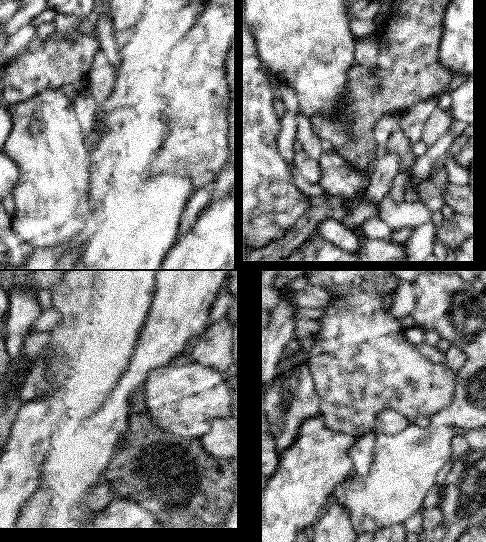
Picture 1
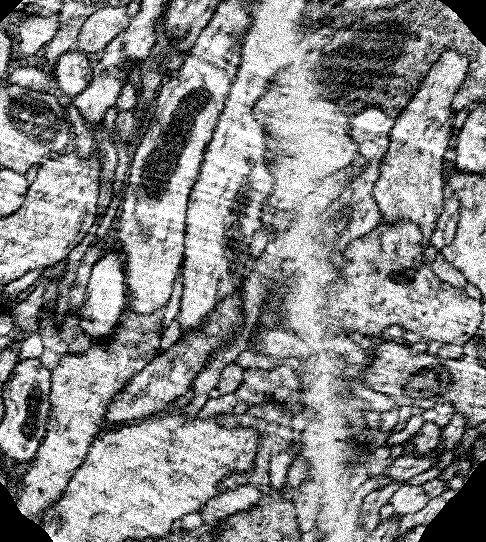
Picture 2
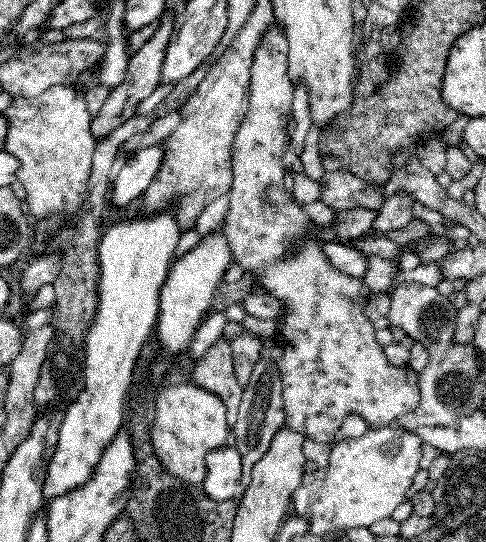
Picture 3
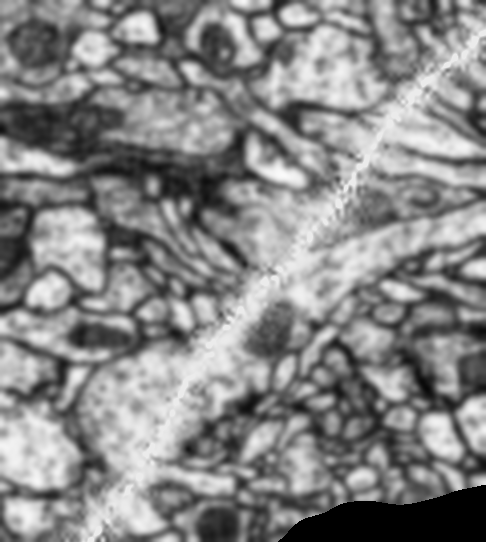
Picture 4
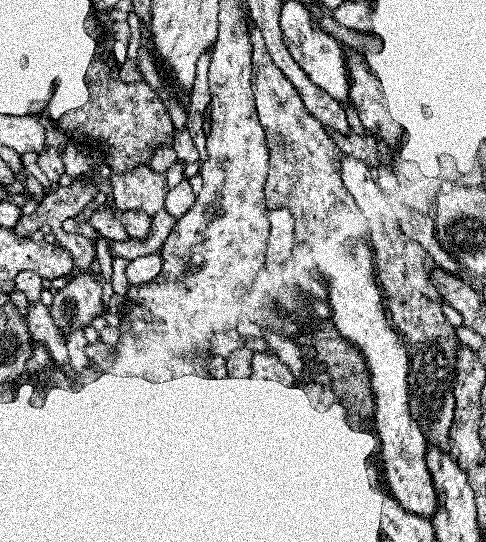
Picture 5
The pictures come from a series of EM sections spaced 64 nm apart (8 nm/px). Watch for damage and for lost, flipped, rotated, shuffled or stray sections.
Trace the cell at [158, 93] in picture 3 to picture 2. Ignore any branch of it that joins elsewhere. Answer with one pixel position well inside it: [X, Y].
[32, 347]

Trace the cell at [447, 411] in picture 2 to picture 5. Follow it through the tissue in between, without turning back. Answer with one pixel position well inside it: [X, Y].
[42, 329]

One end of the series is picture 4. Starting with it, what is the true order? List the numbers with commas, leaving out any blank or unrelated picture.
4, 5, 3, 1, 2

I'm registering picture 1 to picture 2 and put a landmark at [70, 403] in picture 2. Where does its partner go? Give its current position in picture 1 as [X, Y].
[207, 41]

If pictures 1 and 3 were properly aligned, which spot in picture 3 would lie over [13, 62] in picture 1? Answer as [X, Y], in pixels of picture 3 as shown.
[15, 71]

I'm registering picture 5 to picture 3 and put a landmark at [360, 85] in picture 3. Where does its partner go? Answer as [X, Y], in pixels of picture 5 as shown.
[136, 69]

